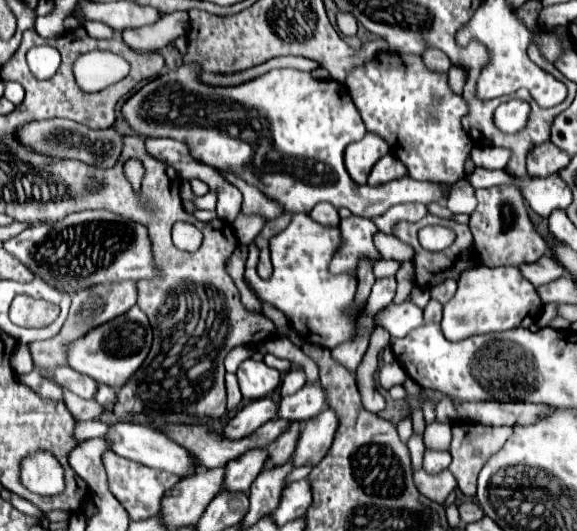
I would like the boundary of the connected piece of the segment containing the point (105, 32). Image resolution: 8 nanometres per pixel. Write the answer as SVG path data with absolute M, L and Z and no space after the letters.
M84 21L82 27L84 27L92 37L98 37L98 39L108 39L108 37L112 37L112 33L114 33L108 25L98 23L98 21Z

